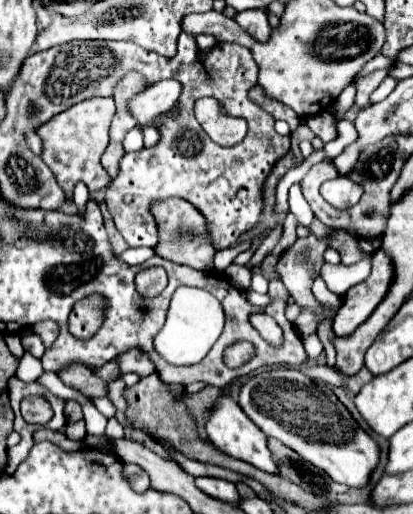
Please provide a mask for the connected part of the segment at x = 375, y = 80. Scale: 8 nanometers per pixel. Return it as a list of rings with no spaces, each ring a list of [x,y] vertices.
[[[372,71],[364,77],[356,77],[354,85],[356,85],[356,105],[358,107],[366,107],[368,105],[368,97],[370,93],[380,85],[382,79],[388,77],[388,71]]]

